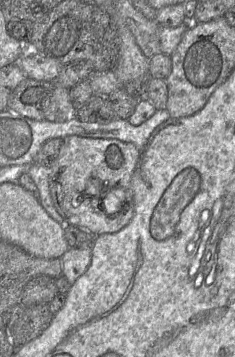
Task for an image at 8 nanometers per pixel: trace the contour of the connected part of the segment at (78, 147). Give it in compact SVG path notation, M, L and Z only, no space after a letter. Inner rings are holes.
M70 135L63 138L59 153L49 168L49 189L53 205L64 218L65 225L74 225L92 236L116 233L133 218L131 179L139 158L139 149L118 139L96 139ZM118 188L124 200L107 213L101 205L104 190ZM128 199L128 204L126 204Z

